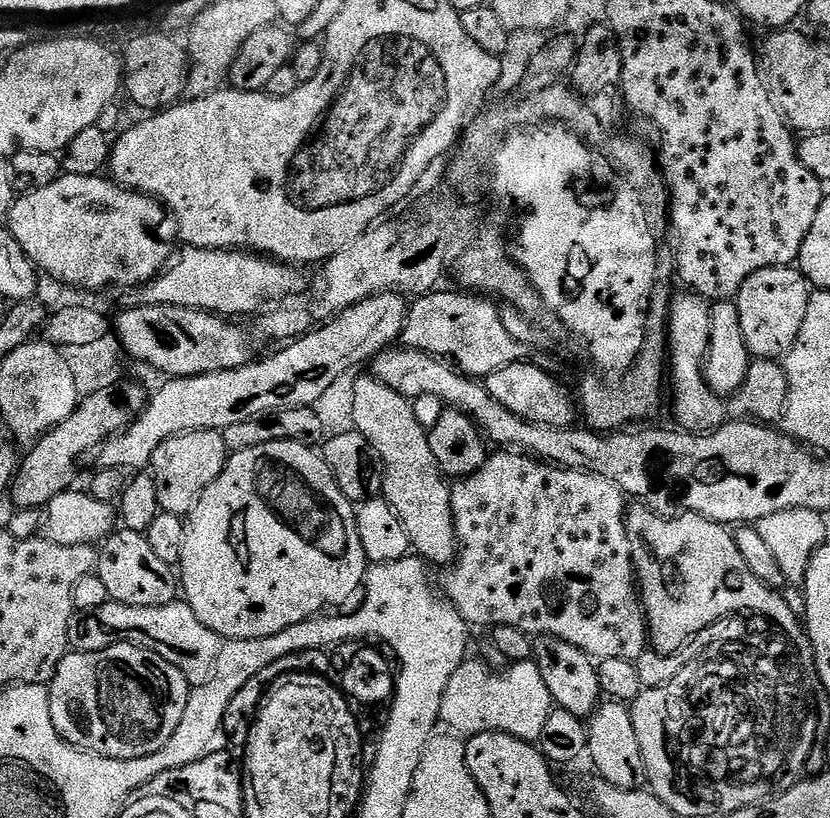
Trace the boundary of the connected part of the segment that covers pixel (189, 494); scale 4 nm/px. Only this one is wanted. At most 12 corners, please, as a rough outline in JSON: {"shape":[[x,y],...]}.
{"shape":[[223,432],[154,450],[161,512],[184,518],[228,464]]}

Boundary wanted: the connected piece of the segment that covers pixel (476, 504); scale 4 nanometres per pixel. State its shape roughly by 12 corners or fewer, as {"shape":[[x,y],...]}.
{"shape":[[496,450],[451,485],[447,603],[649,647],[614,482]]}

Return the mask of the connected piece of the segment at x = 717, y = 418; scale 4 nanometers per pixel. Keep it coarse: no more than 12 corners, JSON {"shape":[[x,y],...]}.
{"shape":[[688,290],[668,309],[672,412],[714,432],[726,404],[704,380],[712,304]]}

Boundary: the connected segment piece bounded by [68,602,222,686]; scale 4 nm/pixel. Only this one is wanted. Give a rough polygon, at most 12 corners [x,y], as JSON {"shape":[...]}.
{"shape":[[109,602],[70,622],[71,651],[133,644],[212,677],[221,643],[186,602]]}

